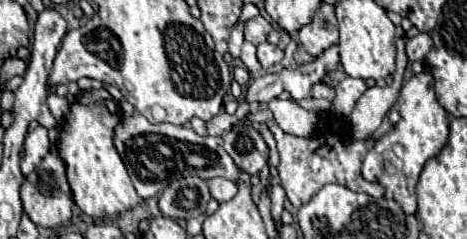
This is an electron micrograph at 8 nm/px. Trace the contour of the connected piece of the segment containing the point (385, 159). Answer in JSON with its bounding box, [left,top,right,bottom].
[362,71,450,215]

